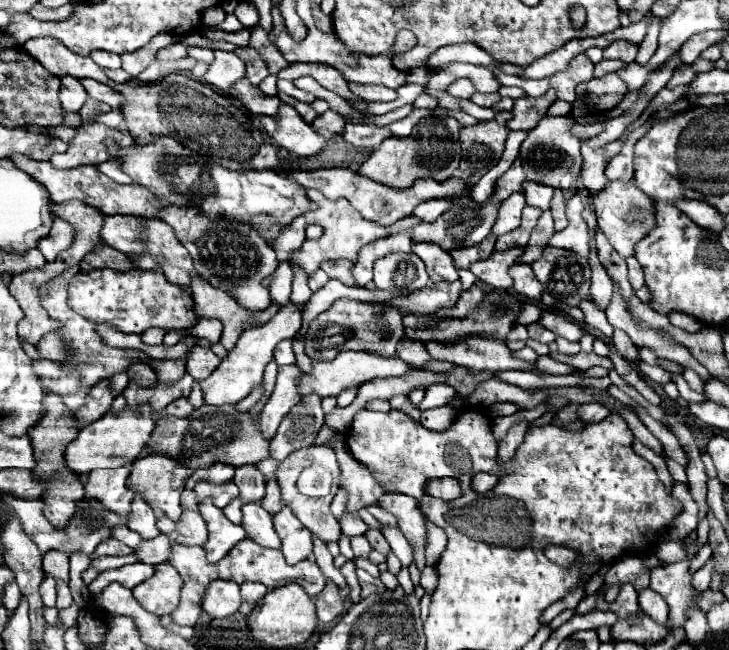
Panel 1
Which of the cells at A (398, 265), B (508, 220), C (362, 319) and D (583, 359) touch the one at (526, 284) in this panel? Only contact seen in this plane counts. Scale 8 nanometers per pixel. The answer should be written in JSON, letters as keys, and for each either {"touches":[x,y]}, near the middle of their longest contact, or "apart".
{"A":"apart","B":"apart","C":"apart","D":"apart"}

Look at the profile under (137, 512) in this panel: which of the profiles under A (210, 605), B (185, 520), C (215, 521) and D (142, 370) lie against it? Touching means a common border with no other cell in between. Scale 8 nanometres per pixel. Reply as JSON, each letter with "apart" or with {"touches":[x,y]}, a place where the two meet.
{"A":"apart","B":{"touches":[157,525]},"C":"apart","D":"apart"}

